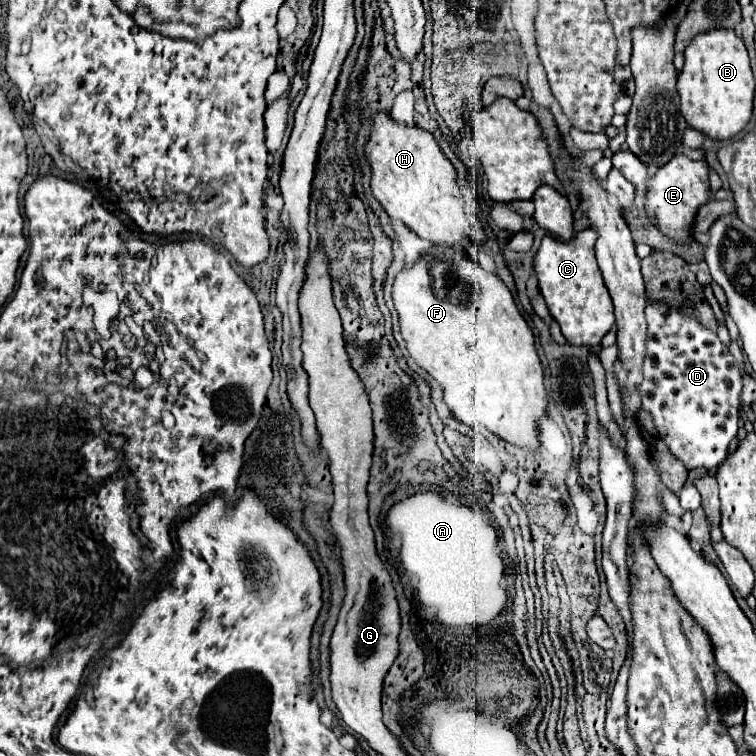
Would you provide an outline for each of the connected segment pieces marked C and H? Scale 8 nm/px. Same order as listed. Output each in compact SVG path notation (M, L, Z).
M583 230L567 242L559 242L551 236L545 236L533 258L533 270L547 308L561 326L561 332L567 342L573 346L601 344L601 338L615 324L613 304L609 300L609 292L601 280L601 272L595 262L595 240L595 230Z
M379 110L373 114L373 130L371 130L371 140L365 144L365 158L371 170L371 192L383 206L383 210L399 218L403 224L407 224L417 236L433 242L433 244L449 244L455 248L463 246L463 238L471 238L479 246L485 240L485 232L481 228L481 222L475 216L467 216L463 212L463 194L455 182L455 168L451 162L441 154L437 140L433 138L431 132L427 132L421 126L407 126L397 120L393 120L387 112Z

